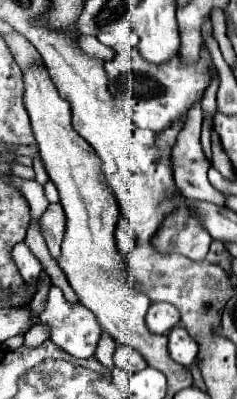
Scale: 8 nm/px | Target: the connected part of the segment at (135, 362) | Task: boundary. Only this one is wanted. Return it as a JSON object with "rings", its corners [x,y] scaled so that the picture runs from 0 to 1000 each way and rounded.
{"rings":[[[498,862],[489,877],[481,877],[481,912],[532,932],[591,932],[608,927],[624,912],[616,902],[557,872],[523,867],[523,862]]]}

